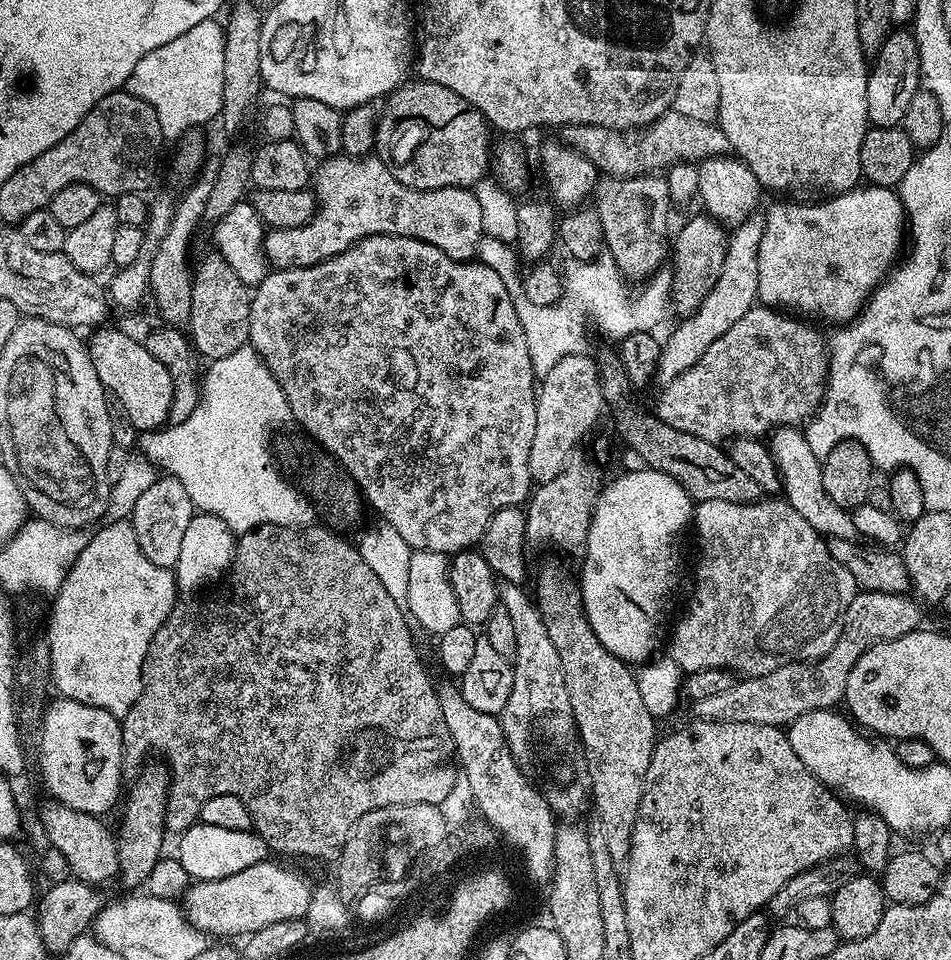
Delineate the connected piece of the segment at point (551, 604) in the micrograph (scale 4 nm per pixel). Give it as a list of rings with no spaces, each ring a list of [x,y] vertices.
[[[560,564],[546,565],[538,576],[534,600],[548,627],[550,642],[554,642],[554,650],[558,650],[558,658],[562,658],[562,674],[566,678],[566,690],[570,694],[570,710],[574,714],[576,733],[580,737],[580,747],[586,761],[590,804],[592,808],[596,807],[596,816],[600,819],[598,831],[604,836],[604,845],[612,861],[618,866],[627,865],[634,826],[644,793],[646,770],[650,770],[650,758],[653,750],[656,749],[657,717],[652,716],[642,700],[637,673],[625,661],[612,656],[610,650],[602,646],[602,642],[598,642],[598,634],[594,634],[584,613],[580,585],[573,573],[571,576]]]

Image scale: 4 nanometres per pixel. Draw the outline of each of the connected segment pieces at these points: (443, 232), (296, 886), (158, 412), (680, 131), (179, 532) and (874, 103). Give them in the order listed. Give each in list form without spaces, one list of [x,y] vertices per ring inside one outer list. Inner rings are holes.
[[[337,154],[325,159],[320,169],[314,172],[316,212],[310,222],[297,228],[274,228],[264,237],[264,251],[273,269],[305,268],[323,260],[342,254],[366,236],[405,236],[430,242],[438,246],[442,254],[450,254],[455,260],[471,261],[477,255],[479,242],[484,234],[482,226],[482,206],[471,188],[439,188],[438,190],[410,190],[394,178],[387,163],[373,158],[353,158]]]
[[[272,858],[247,866],[238,874],[217,881],[197,880],[182,897],[182,911],[197,930],[215,936],[247,937],[276,922],[307,917],[312,904],[312,888],[300,872],[275,864]],[[184,903],[184,904],[183,904]]]
[[[101,327],[91,333],[92,340],[87,341],[88,353],[98,370],[102,386],[110,393],[111,399],[119,402],[128,415],[137,433],[162,429],[169,423],[174,398],[174,382],[170,370],[146,350],[146,346],[132,336],[119,332],[116,328]],[[101,331],[101,332],[100,332]]]
[[[674,110],[664,112],[647,128],[633,132],[589,124],[565,125],[562,132],[563,143],[578,150],[590,162],[594,162],[601,175],[611,179],[658,174],[667,171],[675,163],[698,164],[710,157],[725,156],[731,151],[726,134],[717,123],[695,121]]]
[[[169,474],[161,475],[150,490],[139,498],[130,517],[134,534],[138,534],[138,546],[142,546],[142,554],[146,554],[146,558],[150,558],[150,562],[156,566],[175,569],[178,554],[182,550],[182,538],[193,515],[194,507],[182,482]]]
[[[893,30],[882,42],[882,50],[871,61],[866,86],[866,106],[868,123],[878,128],[894,128],[904,123],[906,109],[910,107],[910,98],[921,91],[920,55],[918,42],[911,31]]]

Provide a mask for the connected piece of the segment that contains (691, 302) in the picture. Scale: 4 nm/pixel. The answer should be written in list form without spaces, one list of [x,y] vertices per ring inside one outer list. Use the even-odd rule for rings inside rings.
[[[699,215],[690,217],[681,226],[680,233],[677,236],[675,233],[674,243],[670,248],[670,271],[672,274],[672,299],[670,304],[674,312],[677,312],[677,317],[680,318],[692,315],[693,312],[698,310],[698,306],[702,306],[702,302],[706,298],[706,294],[710,294],[714,282],[718,282],[718,274],[722,274],[722,262],[726,258],[726,250],[728,249],[729,233],[724,225],[710,215]]]

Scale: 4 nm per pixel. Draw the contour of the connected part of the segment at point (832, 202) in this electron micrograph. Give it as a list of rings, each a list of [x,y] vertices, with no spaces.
[[[857,186],[851,192],[819,202],[780,203],[784,204],[776,204],[763,213],[762,246],[758,246],[759,303],[777,310],[791,310],[804,318],[817,316],[829,320],[832,326],[855,320],[901,255],[906,240],[906,217],[899,195],[891,188]]]

